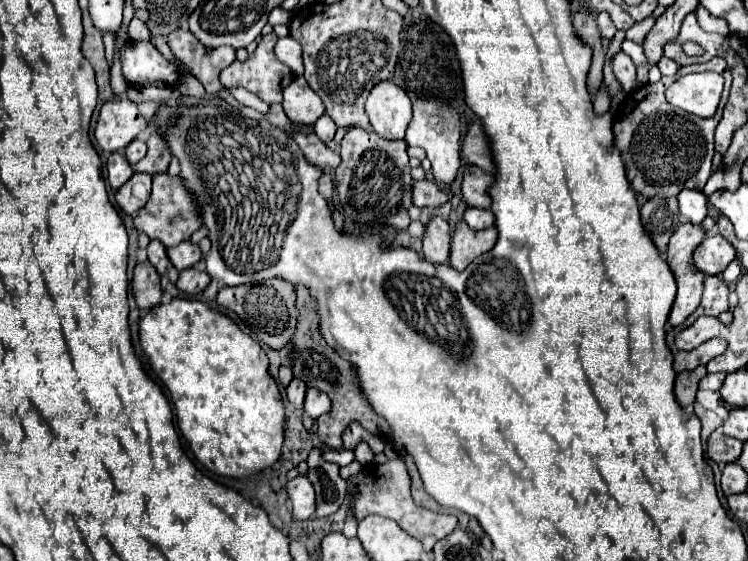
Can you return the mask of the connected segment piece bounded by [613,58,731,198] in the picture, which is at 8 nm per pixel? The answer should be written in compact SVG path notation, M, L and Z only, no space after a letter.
M711 58L709 62L703 62L703 64L691 64L681 67L681 70L673 76L673 78L667 78L663 76L659 82L655 84L645 84L633 92L627 94L627 98L623 100L623 106L619 108L617 112L617 118L615 118L615 124L613 124L613 144L615 148L621 152L621 158L625 162L625 168L627 168L627 180L631 184L631 188L645 196L645 198L653 198L653 196L663 196L663 198L669 198L669 196L677 196L683 188L689 188L689 190L703 190L707 178L711 176L711 158L715 154L713 150L713 134L715 134L715 126L717 122L721 120L721 110L723 110L723 104L719 104L715 116L711 118L701 118L701 116L695 116L695 114L687 114L685 110L677 110L675 106L671 106L667 100L665 100L665 88L675 82L677 78L685 76L685 74L691 74L696 72L719 72L723 78L725 78L725 90L723 90L723 96L721 100L725 102L727 96L729 96L729 86L731 86L731 70L727 68L727 62L723 58Z

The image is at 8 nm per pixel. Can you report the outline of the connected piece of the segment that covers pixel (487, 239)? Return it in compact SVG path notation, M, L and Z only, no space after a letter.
M459 222L451 236L451 260L449 264L455 270L465 270L477 256L489 252L497 242L497 230L471 230L465 222Z

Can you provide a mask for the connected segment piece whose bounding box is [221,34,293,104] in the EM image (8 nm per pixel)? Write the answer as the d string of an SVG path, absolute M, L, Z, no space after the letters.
M275 34L263 36L255 56L249 56L245 62L235 60L229 68L225 68L225 72L221 72L225 88L233 88L239 84L239 74L235 78L235 74L227 72L241 72L241 86L245 90L257 94L267 104L281 102L283 86L293 80L293 72L275 58L273 54L275 42L277 42Z

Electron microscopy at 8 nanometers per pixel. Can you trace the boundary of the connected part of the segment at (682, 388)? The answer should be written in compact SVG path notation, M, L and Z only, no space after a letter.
M697 366L695 370L685 370L685 372L679 372L677 374L677 380L675 380L675 398L677 402L687 408L689 404L695 402L695 394L697 394L697 384L699 380L707 374L705 366Z

